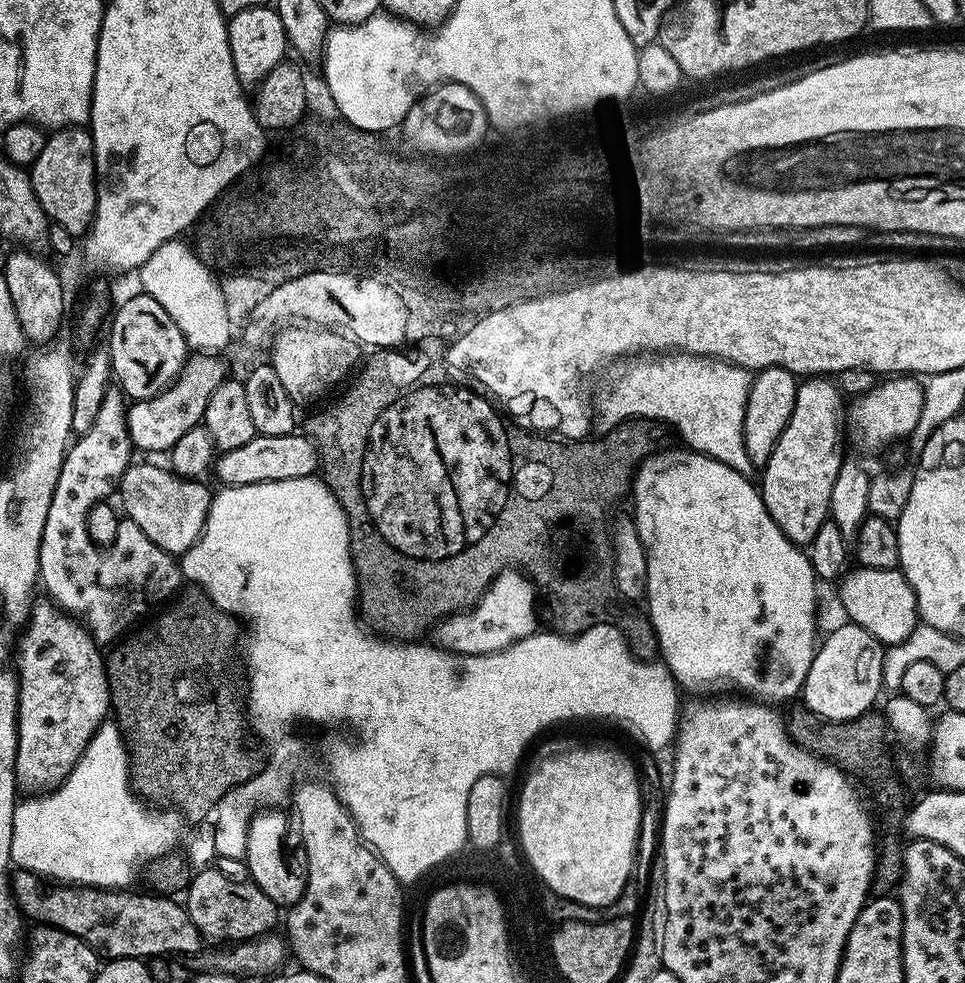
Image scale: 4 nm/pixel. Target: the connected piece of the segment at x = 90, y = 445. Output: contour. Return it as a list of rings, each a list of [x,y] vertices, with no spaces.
[[[110,386],[103,394],[98,415],[94,418],[90,430],[77,437],[69,447],[64,456],[58,482],[55,484],[55,492],[51,496],[50,508],[46,514],[46,526],[42,530],[40,543],[39,583],[43,591],[44,588],[48,591],[49,598],[56,603],[53,605],[60,612],[83,624],[85,630],[100,646],[115,645],[125,633],[135,629],[149,615],[147,612],[151,608],[159,609],[165,602],[171,601],[177,595],[175,592],[179,590],[180,584],[182,585],[182,573],[177,557],[171,556],[166,550],[162,550],[146,538],[146,534],[143,534],[132,520],[124,518],[119,521],[115,542],[110,547],[100,547],[88,536],[86,522],[89,510],[100,501],[105,501],[111,493],[112,495],[115,493],[119,487],[121,474],[125,472],[132,460],[127,405],[126,397],[119,387]]]

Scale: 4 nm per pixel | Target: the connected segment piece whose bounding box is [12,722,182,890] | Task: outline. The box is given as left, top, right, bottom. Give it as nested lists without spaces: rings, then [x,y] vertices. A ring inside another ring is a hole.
[[[104,722],[96,729],[81,757],[78,758],[77,764],[57,788],[43,794],[32,794],[24,799],[17,803],[14,810],[13,865],[30,866],[31,871],[41,877],[64,886],[131,889],[135,885],[132,883],[138,880],[141,869],[150,861],[160,856],[167,856],[177,847],[176,843],[180,840],[181,817],[175,811],[149,806],[133,791],[128,767],[128,749],[120,737],[119,728],[112,722]],[[108,808],[112,808],[112,824],[105,826],[105,836],[103,836],[102,833],[96,832],[96,820],[100,824],[106,823]]]

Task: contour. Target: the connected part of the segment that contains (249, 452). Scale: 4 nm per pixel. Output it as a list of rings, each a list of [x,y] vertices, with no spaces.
[[[257,434],[246,446],[238,446],[215,457],[214,469],[221,485],[237,488],[247,484],[263,484],[265,480],[289,480],[311,476],[317,471],[318,457],[315,443],[307,435],[261,436]]]

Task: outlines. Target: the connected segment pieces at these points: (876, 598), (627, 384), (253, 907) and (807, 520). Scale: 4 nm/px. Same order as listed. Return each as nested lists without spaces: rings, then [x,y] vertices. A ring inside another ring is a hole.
[[[863,566],[854,568],[845,571],[838,584],[840,604],[848,615],[845,617],[851,623],[862,626],[862,630],[870,630],[870,634],[874,634],[874,638],[878,638],[885,646],[910,638],[920,620],[920,611],[916,605],[914,590],[910,582],[906,582],[903,572],[899,567],[886,570],[874,570]]]
[[[689,352],[636,358],[629,364],[632,365],[608,388],[604,413],[598,416],[599,426],[610,426],[612,421],[621,424],[633,418],[661,420],[676,428],[684,439],[681,441],[692,451],[706,454],[745,474],[753,471],[744,445],[746,402],[753,377],[749,369],[714,356],[691,356]]]
[[[208,866],[193,875],[186,889],[186,907],[194,926],[198,926],[201,937],[208,940],[228,940],[224,942],[252,941],[271,933],[276,927],[278,906],[251,879],[234,882],[230,876],[222,874],[219,867]]]
[[[827,375],[799,381],[794,414],[778,438],[768,463],[763,465],[764,481],[759,481],[760,497],[774,522],[790,542],[806,546],[818,534],[818,526],[829,519],[834,482],[842,463],[840,427],[846,424],[846,399]]]

